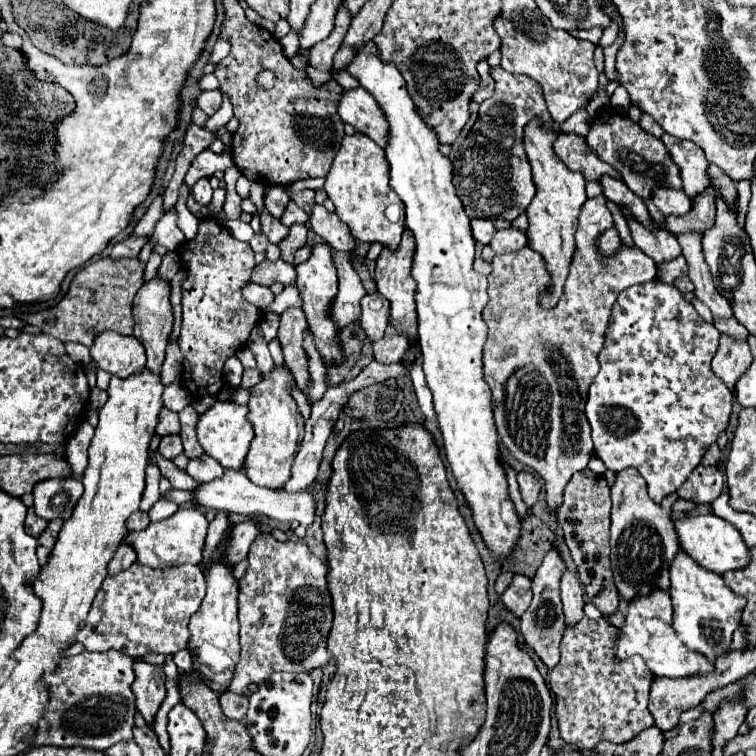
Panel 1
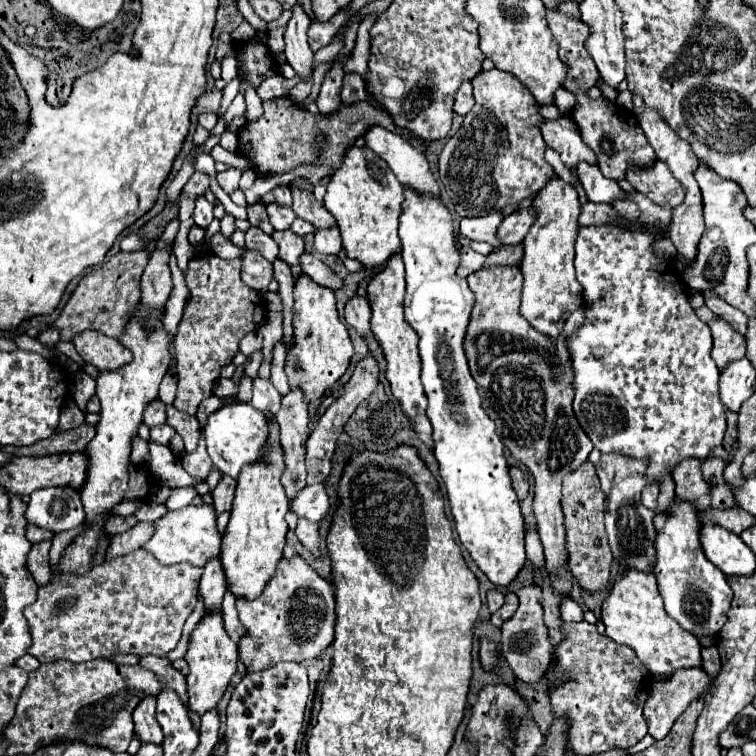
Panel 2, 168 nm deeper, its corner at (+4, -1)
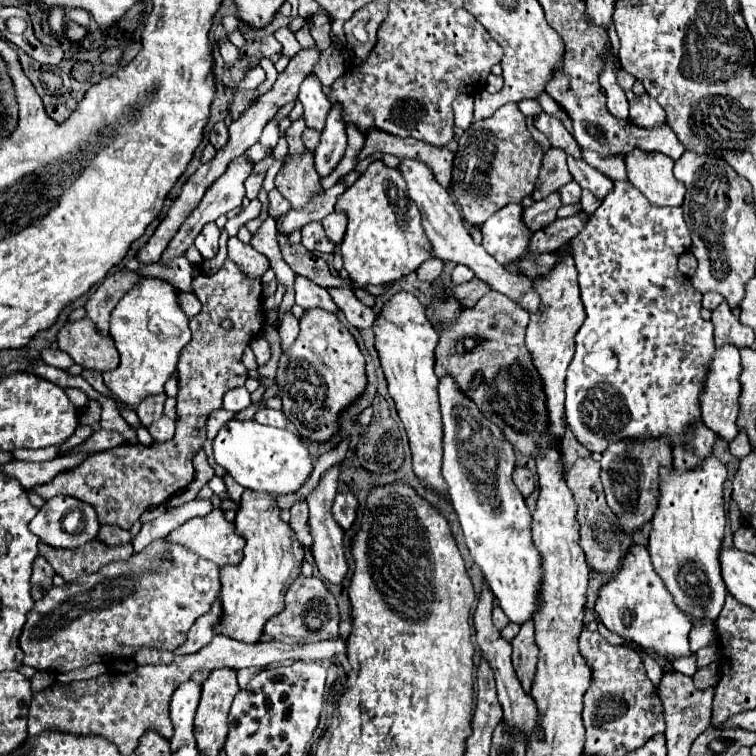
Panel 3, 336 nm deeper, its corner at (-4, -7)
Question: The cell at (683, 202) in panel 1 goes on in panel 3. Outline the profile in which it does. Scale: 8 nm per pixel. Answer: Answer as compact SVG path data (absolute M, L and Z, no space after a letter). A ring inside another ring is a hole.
M632 151L626 159L630 183L650 199L652 205L682 205L686 187L672 173L674 161L664 153Z

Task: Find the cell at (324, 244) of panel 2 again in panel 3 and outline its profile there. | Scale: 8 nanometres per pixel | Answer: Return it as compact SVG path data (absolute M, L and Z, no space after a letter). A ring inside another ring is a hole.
M330 213L328 217L324 217L322 221L324 229L326 229L326 237L330 243L334 243L336 247L340 247L340 243L344 241L346 235L346 219L342 213Z

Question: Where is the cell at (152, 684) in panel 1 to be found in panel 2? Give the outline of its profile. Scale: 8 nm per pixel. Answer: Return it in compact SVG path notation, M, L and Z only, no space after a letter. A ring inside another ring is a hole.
M144 697L144 701L134 711L134 735L140 743L162 743L162 729L156 721L156 697Z

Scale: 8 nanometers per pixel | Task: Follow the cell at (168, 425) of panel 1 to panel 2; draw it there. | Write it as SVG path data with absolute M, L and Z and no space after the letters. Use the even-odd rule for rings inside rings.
M158 399L158 401L152 401L148 409L144 409L144 425L158 427L162 423L166 423L166 405Z

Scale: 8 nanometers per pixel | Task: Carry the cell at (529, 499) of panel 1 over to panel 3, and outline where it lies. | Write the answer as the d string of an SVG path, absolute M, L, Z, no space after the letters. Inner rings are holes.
M516 467L514 469L514 483L520 489L522 497L530 497L532 495L532 491L534 491L534 477L532 477L532 473L528 469Z

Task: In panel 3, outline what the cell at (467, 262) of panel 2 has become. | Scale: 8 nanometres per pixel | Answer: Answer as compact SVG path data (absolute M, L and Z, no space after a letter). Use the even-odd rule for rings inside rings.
M456 265L454 271L452 271L452 283L454 285L460 285L460 283L466 283L468 279L474 277L474 271L468 267L468 265Z

